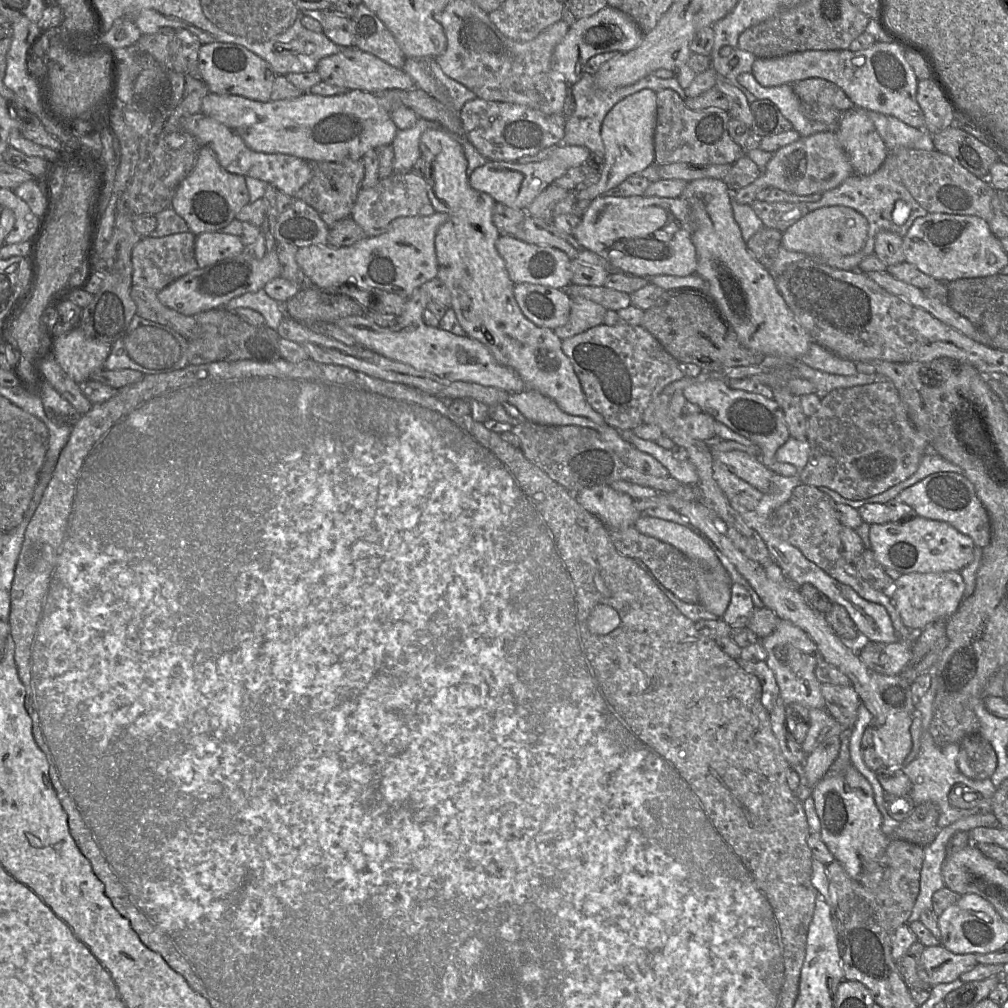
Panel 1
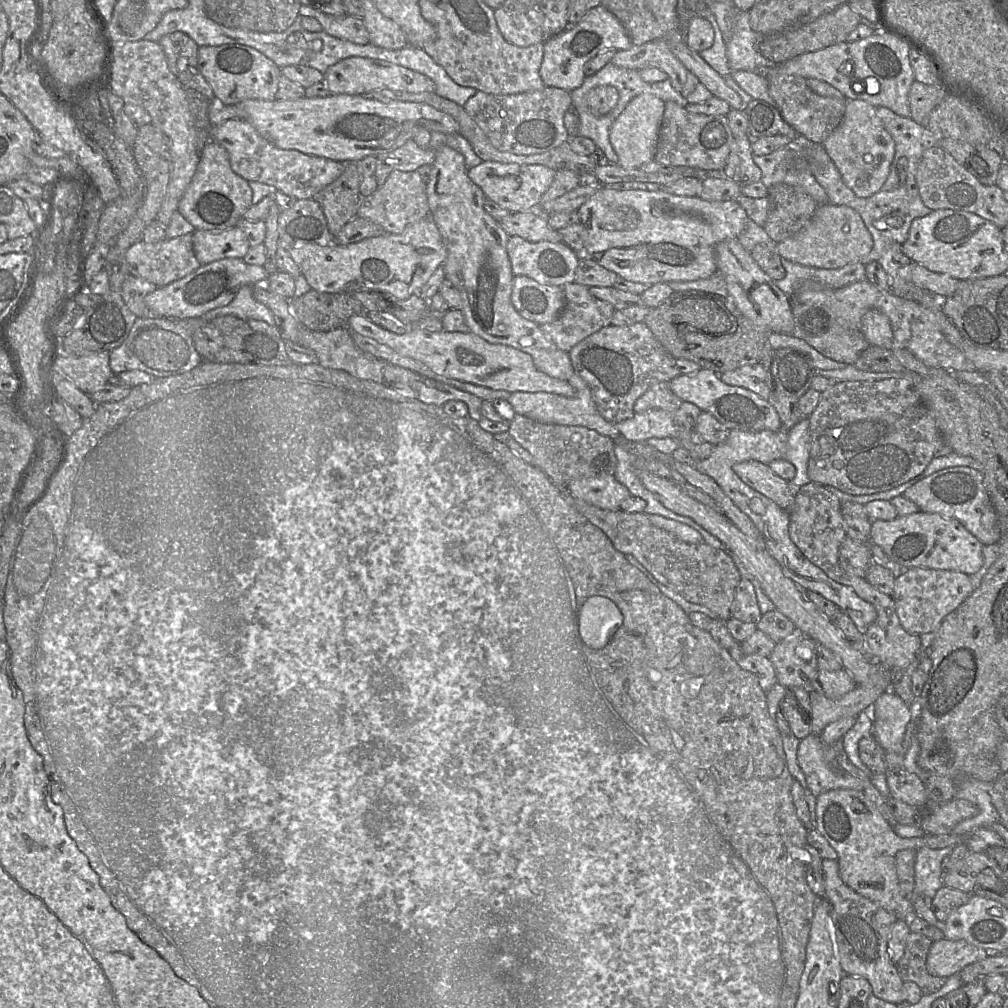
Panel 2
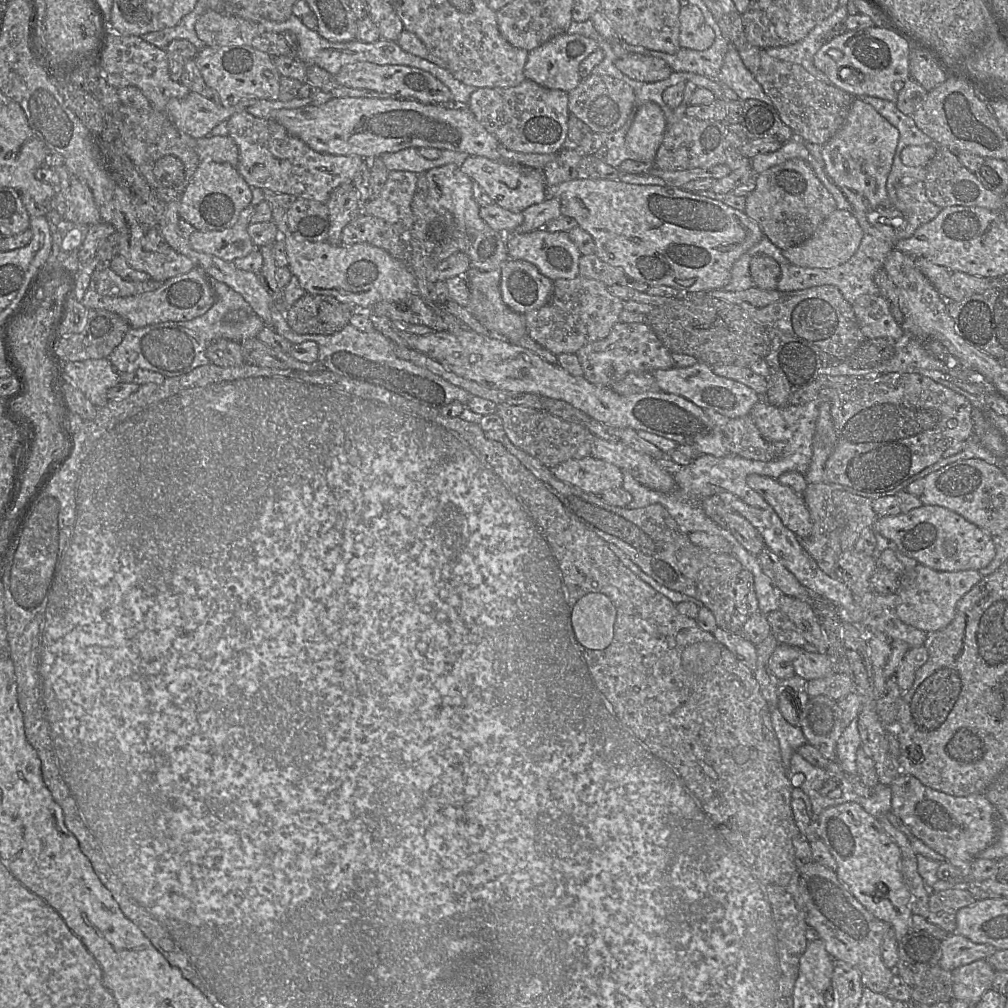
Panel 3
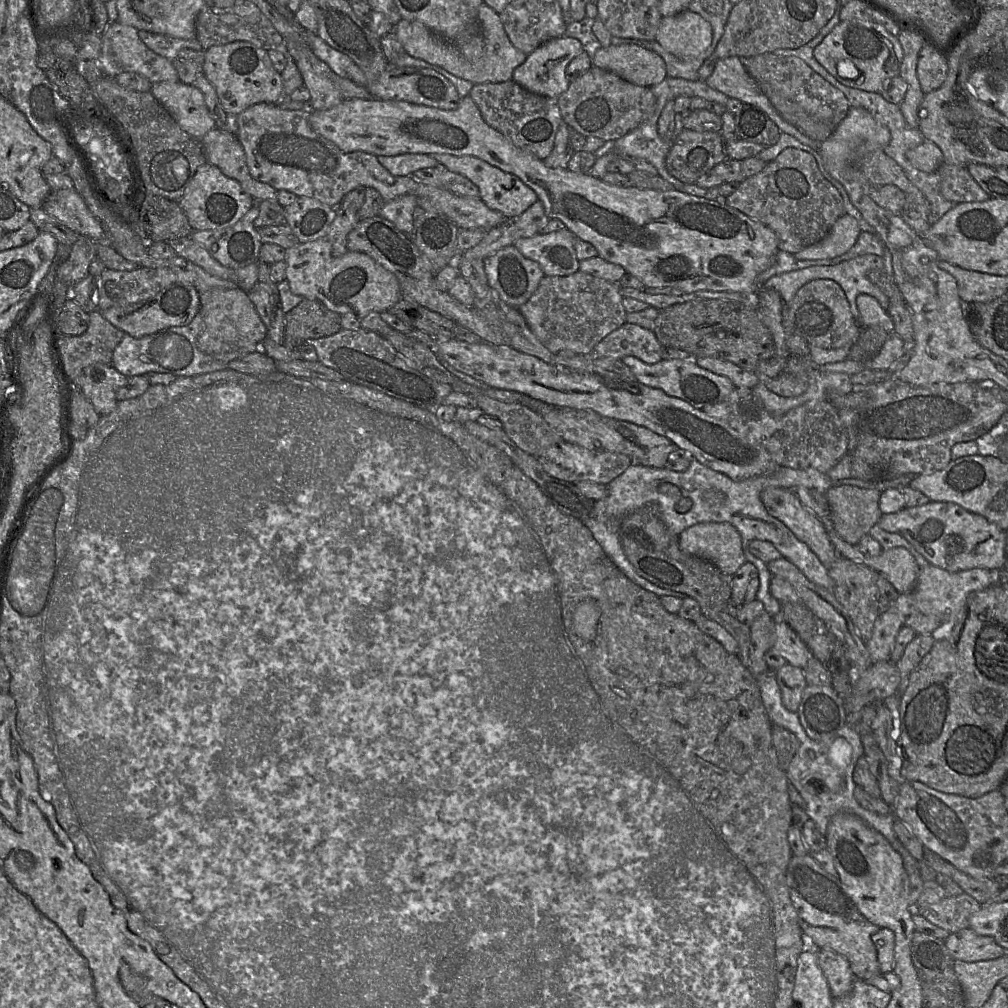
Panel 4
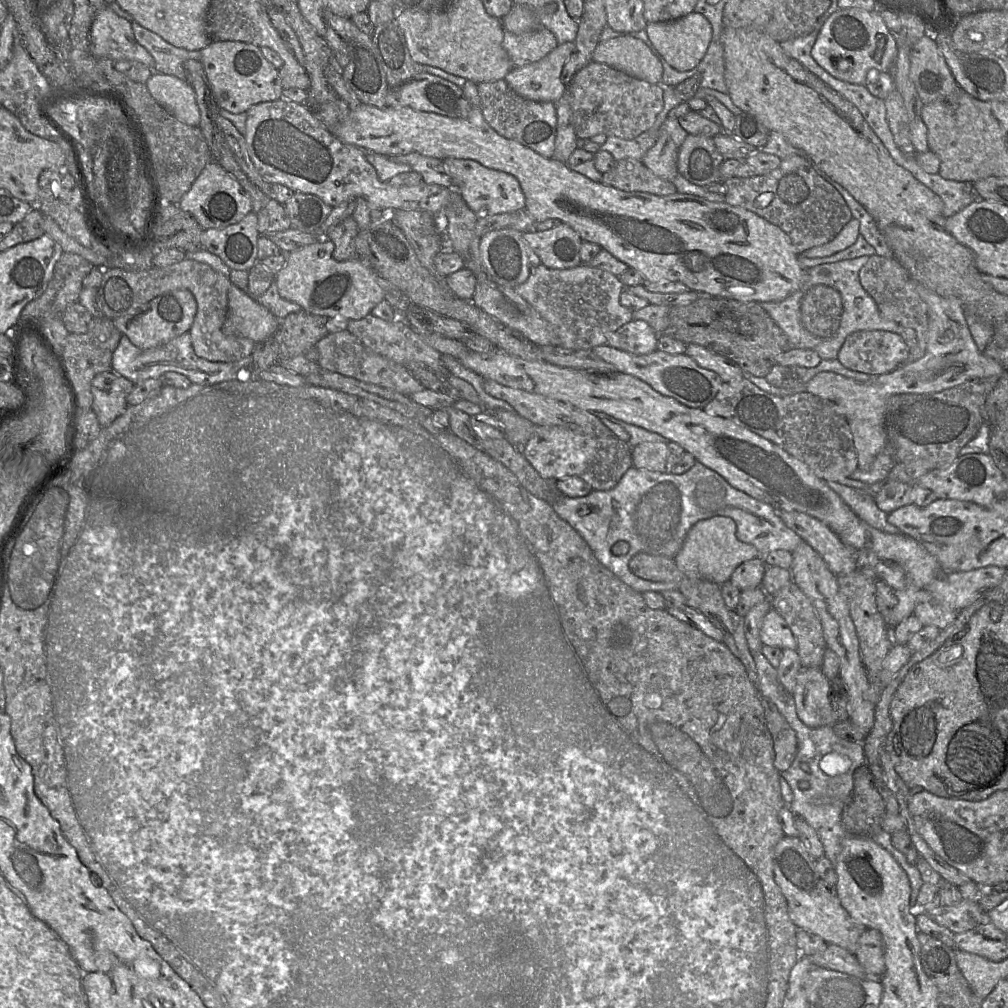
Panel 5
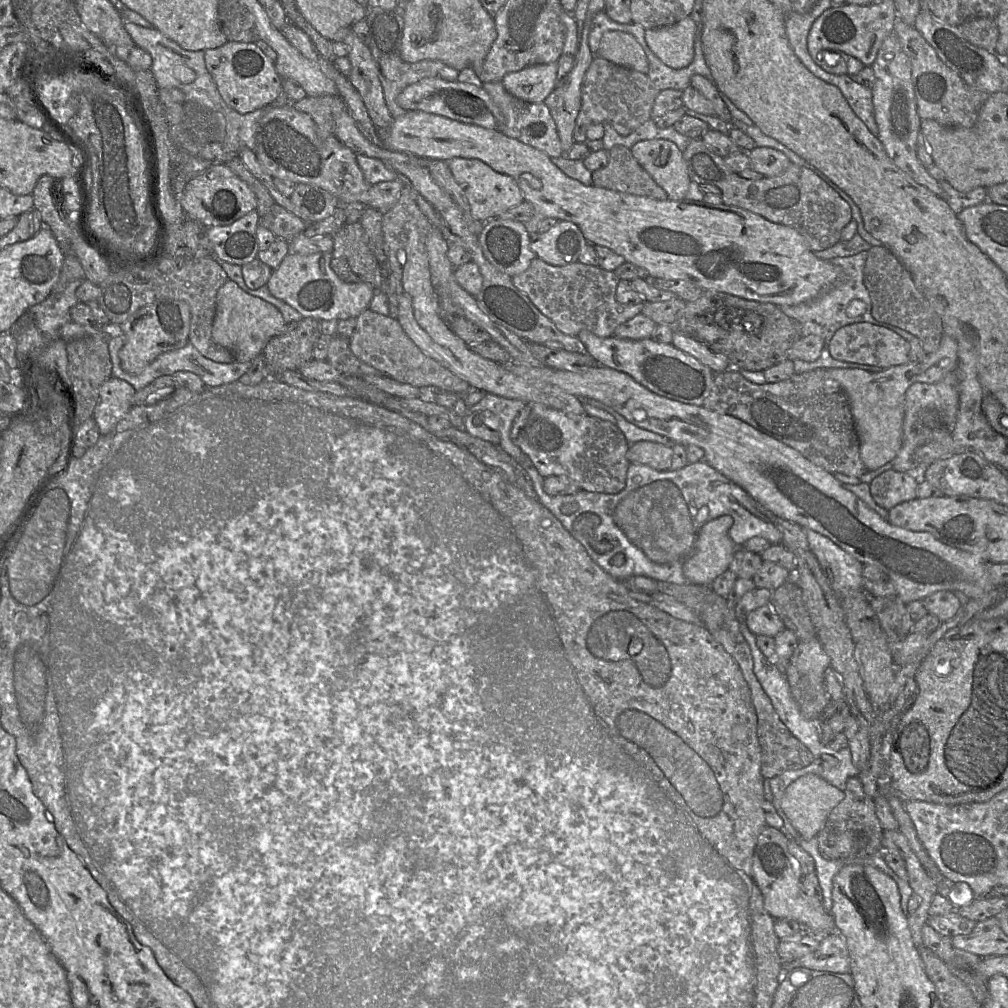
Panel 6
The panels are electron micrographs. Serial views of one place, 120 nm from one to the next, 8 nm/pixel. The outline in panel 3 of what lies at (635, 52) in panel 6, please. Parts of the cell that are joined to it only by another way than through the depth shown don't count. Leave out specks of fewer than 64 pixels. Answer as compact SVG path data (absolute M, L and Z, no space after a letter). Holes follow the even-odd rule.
M639 53L616 58L615 66L630 79L648 83L664 80L672 73L662 59Z

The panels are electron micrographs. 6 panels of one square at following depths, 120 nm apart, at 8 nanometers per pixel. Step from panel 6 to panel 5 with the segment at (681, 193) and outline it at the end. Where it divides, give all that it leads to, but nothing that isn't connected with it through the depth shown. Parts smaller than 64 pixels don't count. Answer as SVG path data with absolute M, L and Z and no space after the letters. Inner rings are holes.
M662 132L641 161L655 175L672 182L675 176L679 174L677 157L677 146L666 132Z

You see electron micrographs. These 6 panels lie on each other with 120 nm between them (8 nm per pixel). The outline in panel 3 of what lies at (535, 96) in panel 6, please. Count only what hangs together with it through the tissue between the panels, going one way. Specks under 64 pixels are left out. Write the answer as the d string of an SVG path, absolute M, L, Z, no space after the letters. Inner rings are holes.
M563 33L557 35L528 52L524 75L527 80L548 89L570 92L582 80L578 72L579 64L598 49L598 43L595 40L580 34Z

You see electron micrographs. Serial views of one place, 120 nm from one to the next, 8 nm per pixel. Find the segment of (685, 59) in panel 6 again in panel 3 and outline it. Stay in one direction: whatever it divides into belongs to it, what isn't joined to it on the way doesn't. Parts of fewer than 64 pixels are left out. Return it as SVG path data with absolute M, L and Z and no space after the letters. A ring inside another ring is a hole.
M682 5L679 12L679 22L679 44L681 48L703 51L713 44L714 31L706 23L697 6Z

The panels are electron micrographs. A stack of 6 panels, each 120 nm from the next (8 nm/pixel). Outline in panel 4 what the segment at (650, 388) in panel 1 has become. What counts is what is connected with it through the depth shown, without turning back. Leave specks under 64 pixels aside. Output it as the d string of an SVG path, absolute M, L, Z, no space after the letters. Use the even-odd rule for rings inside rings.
M626 322L600 341L590 354L620 360L634 356L647 364L655 364L663 359L662 350L654 331Z

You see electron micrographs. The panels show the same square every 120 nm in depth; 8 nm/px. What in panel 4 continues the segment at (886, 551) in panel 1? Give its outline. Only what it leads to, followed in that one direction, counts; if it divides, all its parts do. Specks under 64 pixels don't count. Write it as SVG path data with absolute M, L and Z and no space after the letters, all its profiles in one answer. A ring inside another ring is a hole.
M932 502L882 515L878 525L904 537L931 565L948 572L973 568L999 571L1006 562L1006 533L985 517L955 503Z

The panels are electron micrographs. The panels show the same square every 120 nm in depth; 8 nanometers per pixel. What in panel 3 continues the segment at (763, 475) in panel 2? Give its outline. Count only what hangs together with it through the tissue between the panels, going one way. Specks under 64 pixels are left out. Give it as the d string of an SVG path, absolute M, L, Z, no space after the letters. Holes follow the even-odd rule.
M750 474L746 480L748 486L763 497L799 540L809 536L812 521L803 495L768 476Z

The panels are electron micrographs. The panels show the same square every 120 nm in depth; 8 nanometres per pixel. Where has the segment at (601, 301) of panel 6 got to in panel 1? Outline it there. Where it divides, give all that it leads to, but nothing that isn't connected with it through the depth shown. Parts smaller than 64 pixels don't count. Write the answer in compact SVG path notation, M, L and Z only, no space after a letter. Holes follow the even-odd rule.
M581 296L571 297L568 321L553 331L561 339L570 338L592 327L603 324L607 309Z

